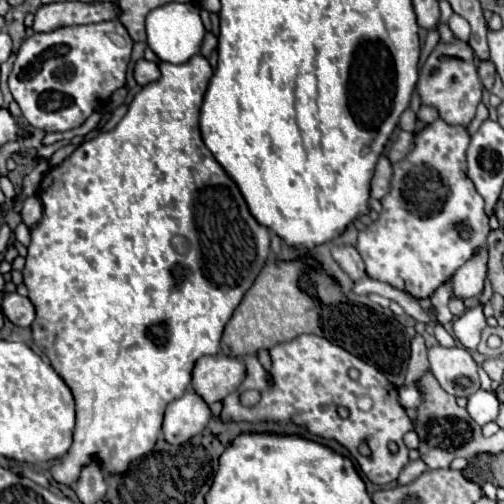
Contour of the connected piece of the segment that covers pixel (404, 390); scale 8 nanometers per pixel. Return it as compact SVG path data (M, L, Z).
M402 386L398 388L398 398L404 408L416 408L422 400L422 394L414 386Z

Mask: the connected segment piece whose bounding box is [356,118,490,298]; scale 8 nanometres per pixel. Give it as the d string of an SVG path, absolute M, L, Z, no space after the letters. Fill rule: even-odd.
M434 120L426 124L422 130L414 134L414 148L408 156L396 164L392 164L392 180L390 190L380 200L382 210L378 220L368 228L358 232L358 252L366 264L366 274L386 282L398 290L412 294L414 298L428 298L440 284L444 284L472 254L478 246L486 242L490 232L488 216L484 212L484 200L476 192L474 184L466 176L466 148L470 142L470 134L466 126L452 126L444 120ZM460 226L470 228L470 238L464 240L460 236Z

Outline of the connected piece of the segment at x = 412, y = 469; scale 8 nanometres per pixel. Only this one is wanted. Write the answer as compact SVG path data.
M414 460L414 462L408 462L406 468L400 472L398 476L398 484L410 484L412 480L416 480L422 472L426 472L428 466L422 462L422 460Z

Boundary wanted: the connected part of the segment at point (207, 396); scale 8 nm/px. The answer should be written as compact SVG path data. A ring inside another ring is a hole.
M202 356L192 372L194 390L208 402L224 400L232 394L246 378L246 368L242 358L232 356Z

